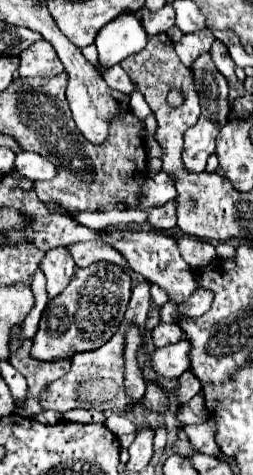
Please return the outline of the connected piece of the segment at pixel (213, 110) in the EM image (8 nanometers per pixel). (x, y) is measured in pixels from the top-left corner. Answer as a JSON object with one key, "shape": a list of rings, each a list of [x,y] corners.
{"shape":[[[200,54],[194,64],[192,64],[192,70],[194,70],[194,84],[196,84],[196,90],[200,94],[200,106],[202,106],[202,114],[200,114],[200,120],[184,134],[184,152],[182,152],[182,162],[186,166],[188,172],[204,172],[206,168],[206,160],[208,156],[214,152],[214,140],[220,132],[220,128],[226,124],[228,120],[228,112],[230,112],[230,102],[228,102],[228,82],[226,78],[216,70],[210,54]]]}

